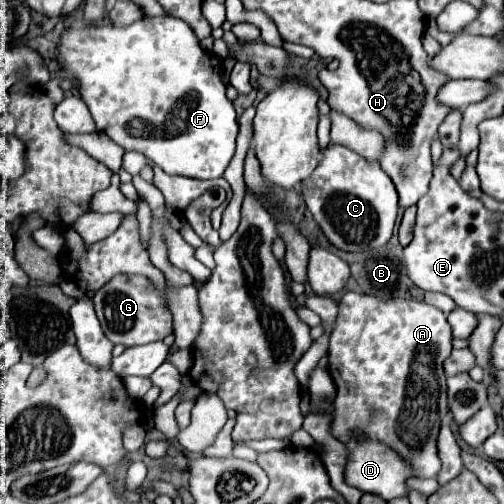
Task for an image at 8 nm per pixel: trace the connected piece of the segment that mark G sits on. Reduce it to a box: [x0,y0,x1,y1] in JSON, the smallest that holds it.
[93,275,171,345]

